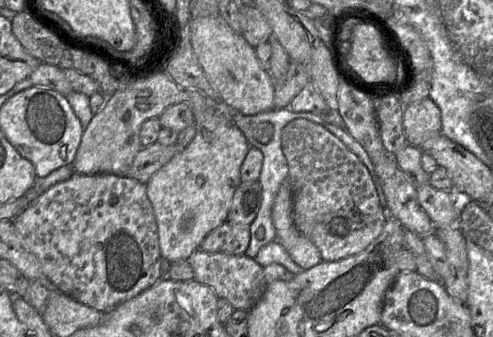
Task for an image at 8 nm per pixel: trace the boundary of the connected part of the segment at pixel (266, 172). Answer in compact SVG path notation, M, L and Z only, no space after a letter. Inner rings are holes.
M290 108L271 109L254 115L245 115L240 112L232 113L232 122L245 135L249 145L261 150L264 157L259 176L259 181L262 187L262 203L257 216L250 224L250 242L245 252L245 254L250 258L254 258L263 246L267 245L271 241L277 240L277 234L272 219L272 208L276 195L281 185L287 180L289 172L287 159L282 150L282 132L289 123L297 119L308 120L326 128L361 160L361 162L367 167L370 174L376 173L374 165L365 148L345 129L345 127L339 127L326 122L323 115L311 112L294 112ZM258 231L263 232L263 238L257 238Z

